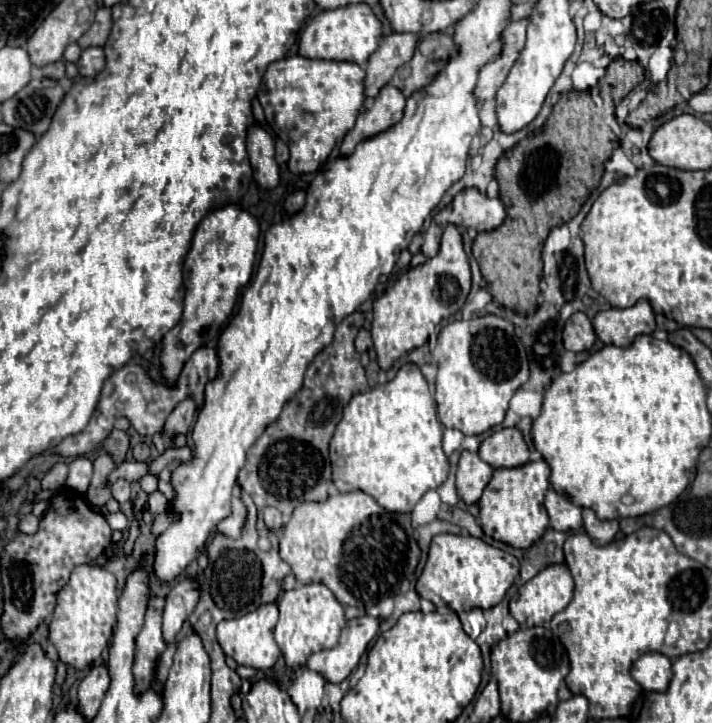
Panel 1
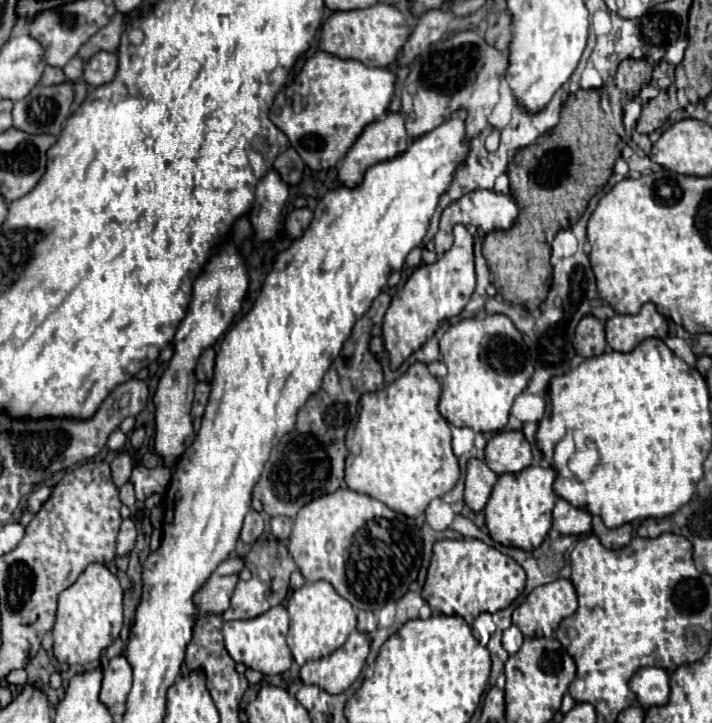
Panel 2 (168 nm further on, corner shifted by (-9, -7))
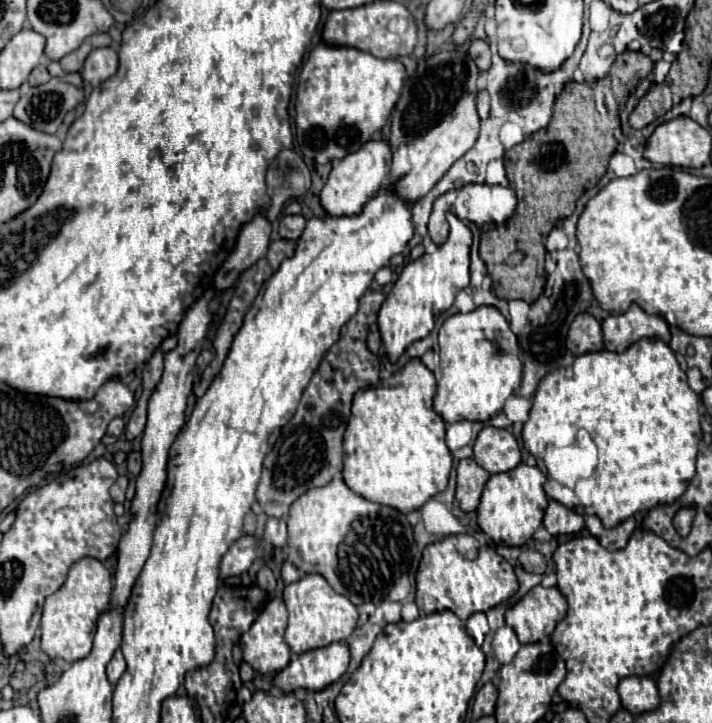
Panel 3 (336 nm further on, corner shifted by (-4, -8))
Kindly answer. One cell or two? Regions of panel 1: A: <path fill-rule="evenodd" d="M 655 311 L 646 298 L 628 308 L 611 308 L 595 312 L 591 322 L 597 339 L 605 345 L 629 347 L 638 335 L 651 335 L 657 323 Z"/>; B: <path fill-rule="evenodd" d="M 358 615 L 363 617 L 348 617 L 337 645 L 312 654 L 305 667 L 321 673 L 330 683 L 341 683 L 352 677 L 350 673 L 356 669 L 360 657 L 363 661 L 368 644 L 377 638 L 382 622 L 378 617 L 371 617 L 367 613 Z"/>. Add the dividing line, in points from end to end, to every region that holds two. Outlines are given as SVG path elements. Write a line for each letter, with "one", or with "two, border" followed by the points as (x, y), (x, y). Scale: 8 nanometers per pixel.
A: one
B: one

